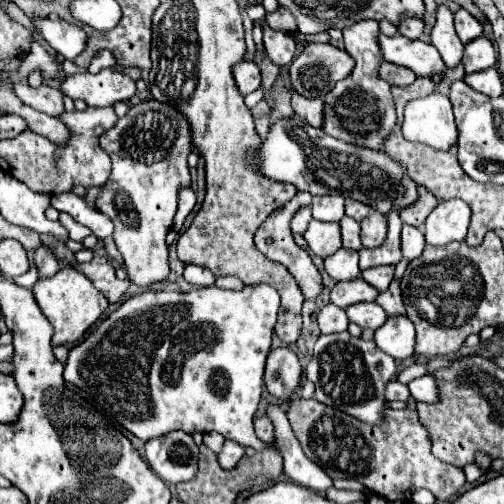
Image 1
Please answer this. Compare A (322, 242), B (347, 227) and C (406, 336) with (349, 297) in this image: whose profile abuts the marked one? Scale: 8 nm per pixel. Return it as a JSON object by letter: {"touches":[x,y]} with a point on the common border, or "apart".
{"A":"apart","B":"apart","C":"apart"}

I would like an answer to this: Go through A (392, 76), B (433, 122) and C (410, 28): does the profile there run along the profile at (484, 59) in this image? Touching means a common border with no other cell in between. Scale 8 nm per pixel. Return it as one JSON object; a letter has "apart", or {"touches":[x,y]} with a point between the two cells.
{"A":"apart","B":"apart","C":"apart"}

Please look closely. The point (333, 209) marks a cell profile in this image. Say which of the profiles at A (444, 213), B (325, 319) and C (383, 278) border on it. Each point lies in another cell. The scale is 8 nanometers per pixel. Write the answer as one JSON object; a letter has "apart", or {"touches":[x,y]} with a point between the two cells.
{"A":"apart","B":"apart","C":"apart"}

